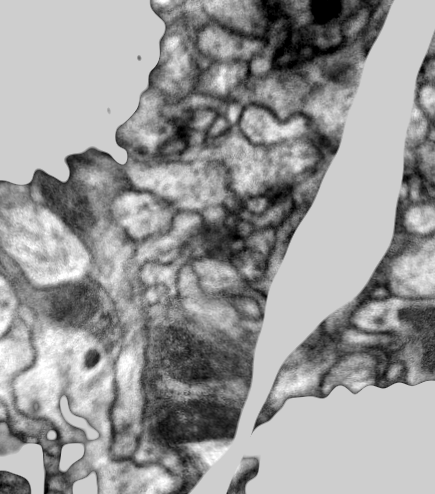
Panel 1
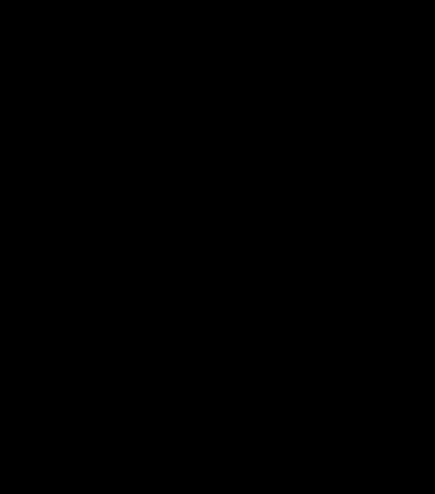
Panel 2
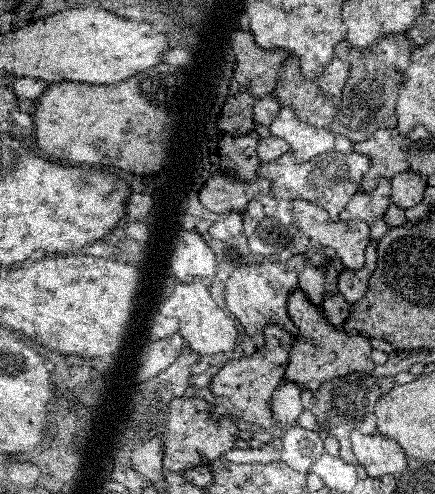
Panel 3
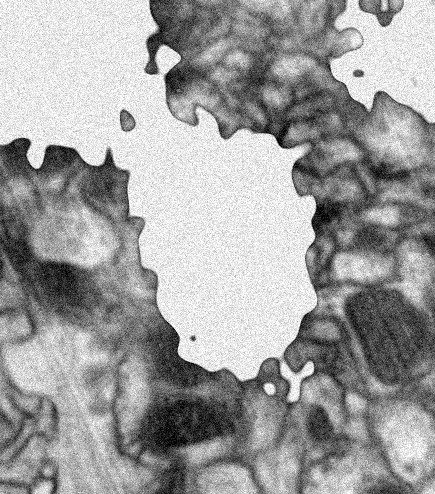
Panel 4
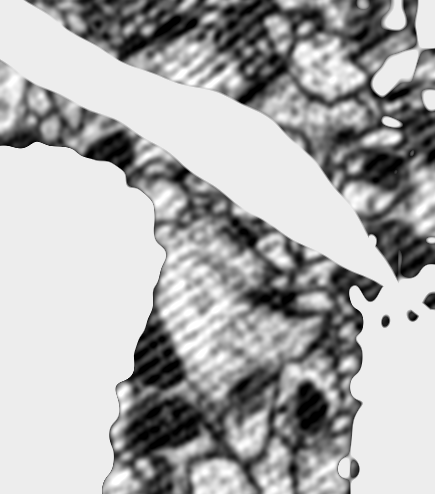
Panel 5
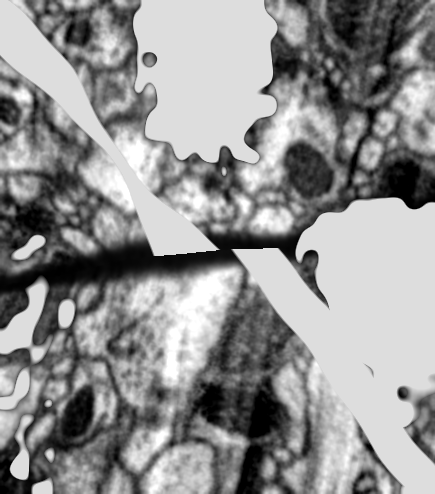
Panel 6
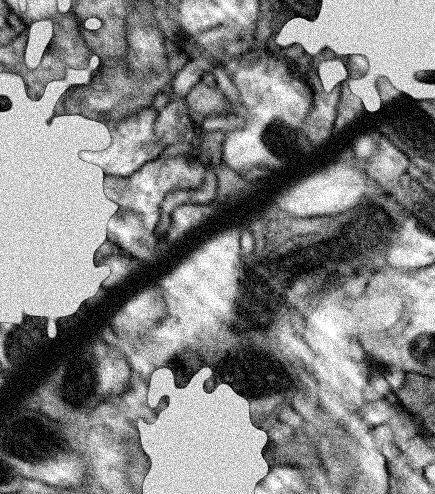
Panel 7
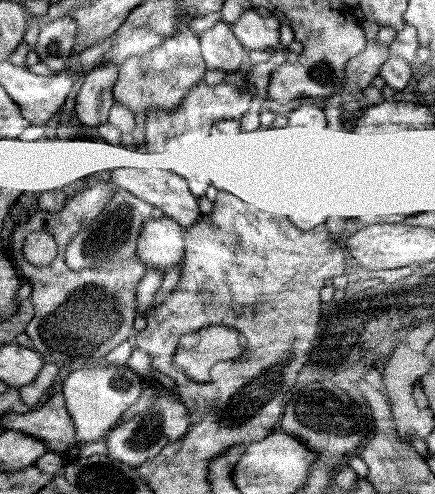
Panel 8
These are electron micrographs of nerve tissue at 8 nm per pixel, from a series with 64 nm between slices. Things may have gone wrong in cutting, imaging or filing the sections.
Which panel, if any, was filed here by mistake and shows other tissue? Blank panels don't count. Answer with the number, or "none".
3

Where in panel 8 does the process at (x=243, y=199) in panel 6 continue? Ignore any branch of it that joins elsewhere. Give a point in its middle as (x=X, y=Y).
(x=283, y=109)

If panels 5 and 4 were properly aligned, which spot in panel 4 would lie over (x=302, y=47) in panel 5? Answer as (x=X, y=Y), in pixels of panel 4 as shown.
(x=298, y=126)

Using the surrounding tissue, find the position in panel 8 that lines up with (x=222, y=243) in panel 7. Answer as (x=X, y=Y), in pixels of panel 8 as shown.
(x=300, y=294)

